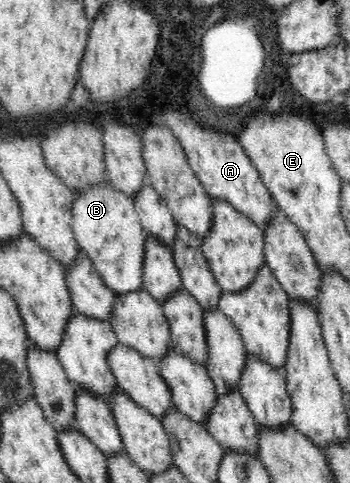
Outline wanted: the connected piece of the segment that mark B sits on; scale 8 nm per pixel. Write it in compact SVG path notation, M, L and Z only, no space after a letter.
M111 186L88 188L79 194L71 207L73 232L80 249L89 257L105 285L117 293L143 289L145 235L133 201Z

